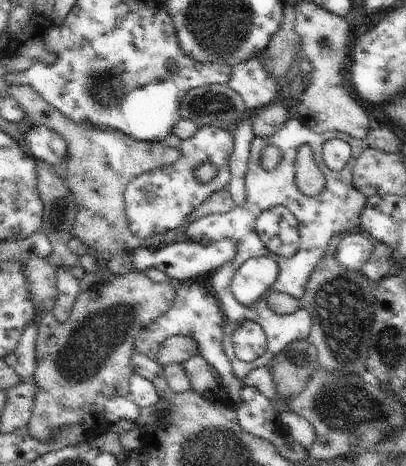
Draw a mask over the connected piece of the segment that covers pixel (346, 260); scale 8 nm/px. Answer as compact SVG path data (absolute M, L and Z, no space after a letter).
M363 231L350 232L340 241L336 260L348 271L359 271L374 250L374 238Z

